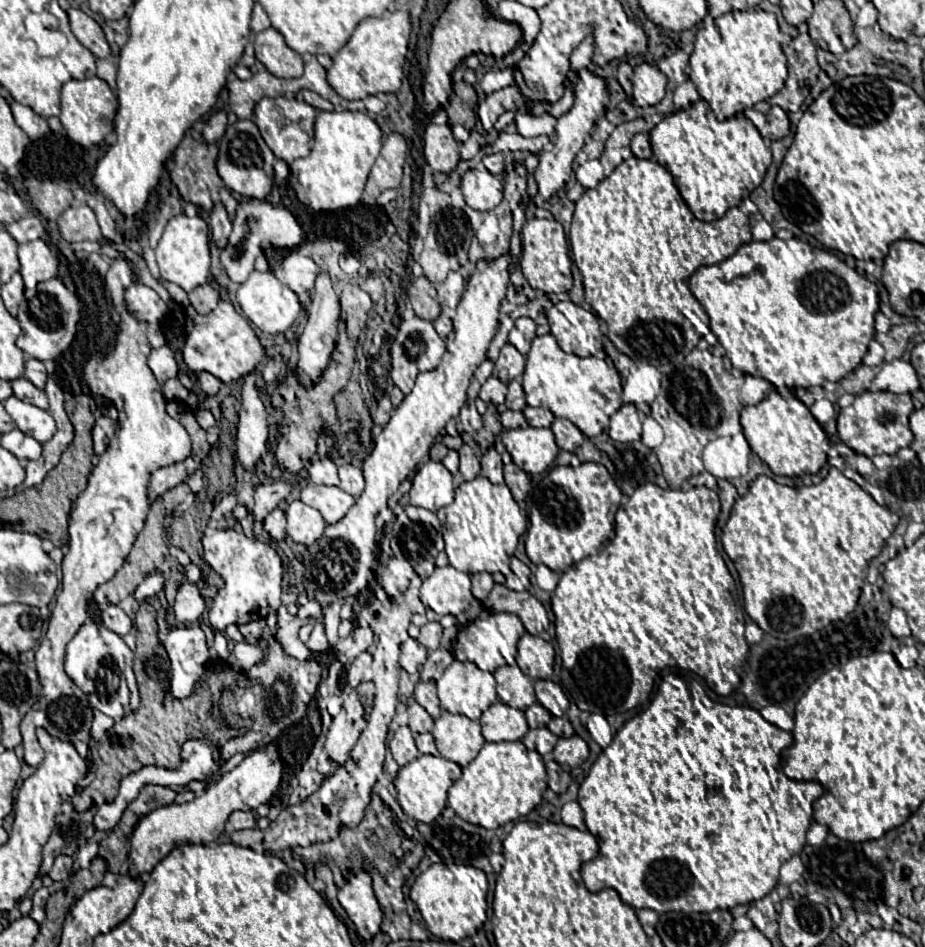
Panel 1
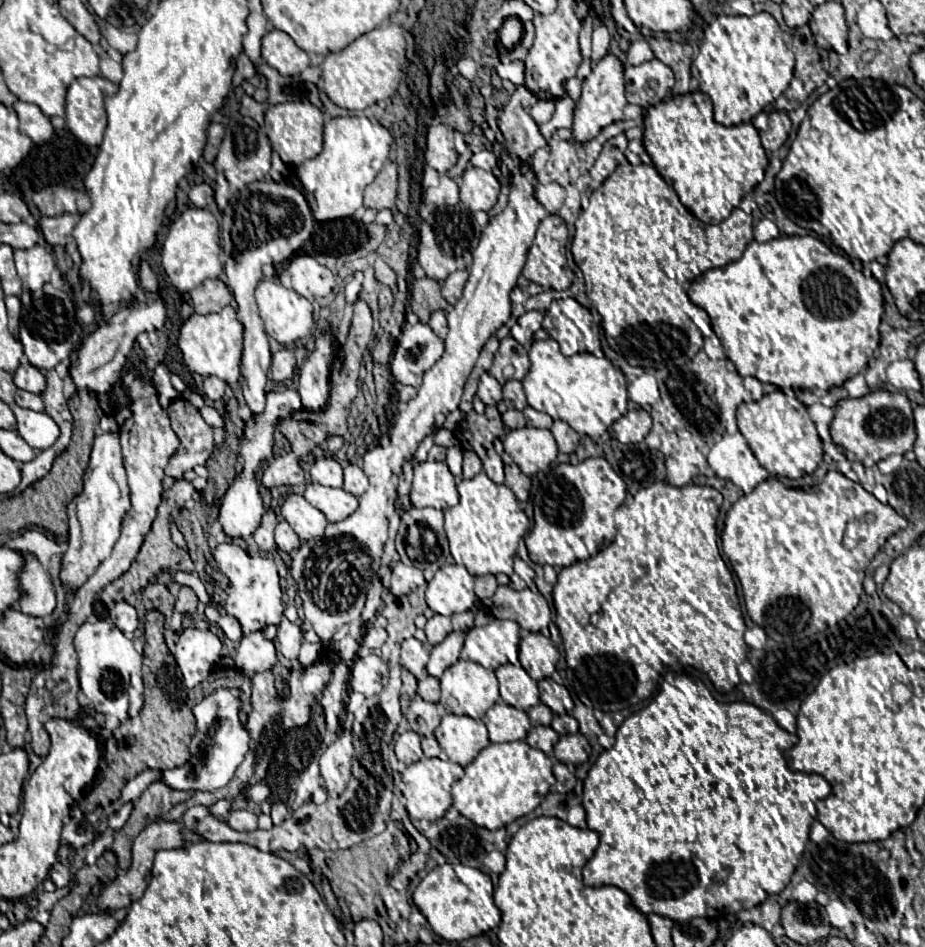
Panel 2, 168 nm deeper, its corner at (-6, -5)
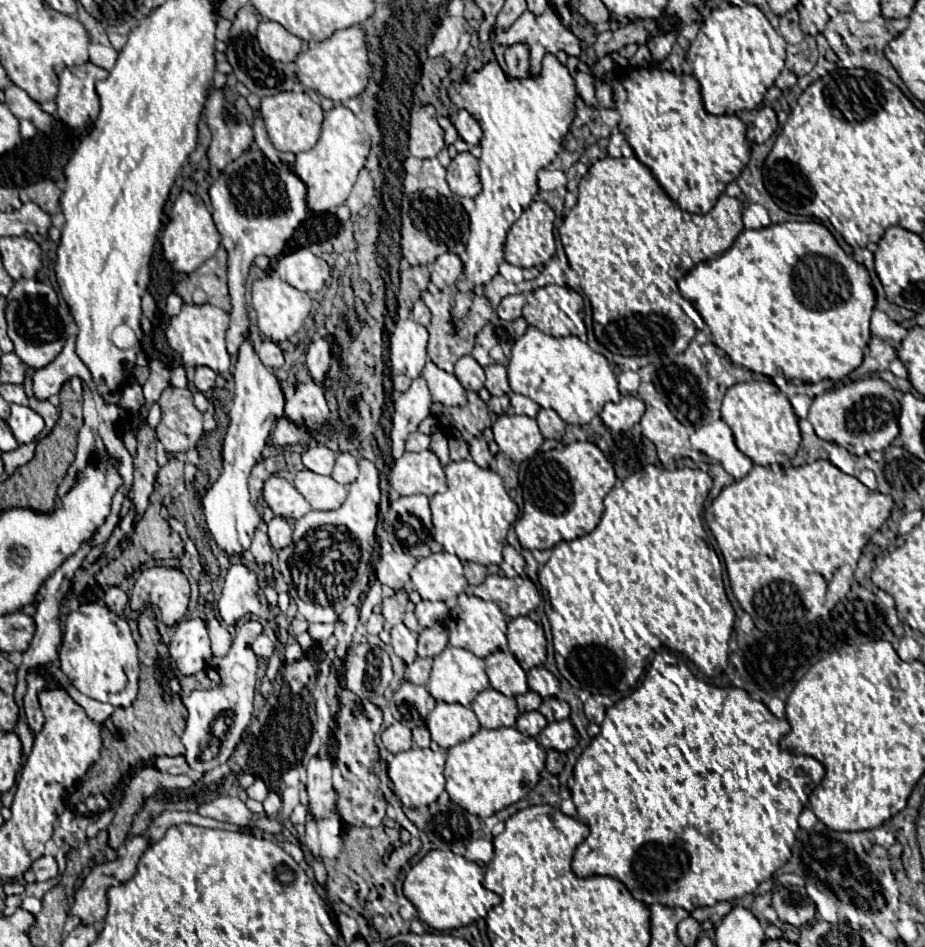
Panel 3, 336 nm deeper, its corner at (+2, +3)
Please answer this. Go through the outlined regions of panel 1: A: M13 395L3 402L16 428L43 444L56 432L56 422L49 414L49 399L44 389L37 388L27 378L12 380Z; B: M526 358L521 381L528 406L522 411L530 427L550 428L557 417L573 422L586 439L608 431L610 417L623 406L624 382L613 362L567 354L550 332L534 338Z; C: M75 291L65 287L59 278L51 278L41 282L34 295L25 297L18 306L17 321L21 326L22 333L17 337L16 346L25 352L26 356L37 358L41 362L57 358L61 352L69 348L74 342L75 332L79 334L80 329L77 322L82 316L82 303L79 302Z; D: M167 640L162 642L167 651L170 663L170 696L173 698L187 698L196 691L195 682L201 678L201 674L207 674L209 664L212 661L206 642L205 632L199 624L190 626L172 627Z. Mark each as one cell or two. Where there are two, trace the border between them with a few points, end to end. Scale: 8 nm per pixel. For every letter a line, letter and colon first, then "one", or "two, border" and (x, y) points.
A: two, border (13, 395), (31, 403), (48, 411)
B: two, border (528, 406), (546, 407), (555, 417)
C: one
D: one

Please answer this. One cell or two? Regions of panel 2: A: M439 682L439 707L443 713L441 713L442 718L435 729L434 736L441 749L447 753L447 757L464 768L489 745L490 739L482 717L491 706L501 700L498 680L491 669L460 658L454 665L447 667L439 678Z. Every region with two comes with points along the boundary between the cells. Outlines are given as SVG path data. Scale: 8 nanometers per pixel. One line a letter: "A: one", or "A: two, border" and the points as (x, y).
A: two, border (443, 713), (461, 714), (481, 720)

